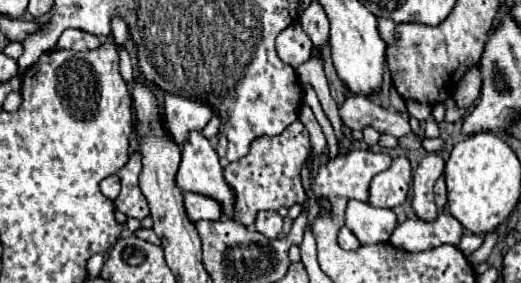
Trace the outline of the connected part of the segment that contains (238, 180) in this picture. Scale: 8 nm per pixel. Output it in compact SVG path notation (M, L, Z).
M297 119L277 137L261 137L251 143L249 155L229 163L225 167L225 181L235 193L235 219L243 225L253 225L259 211L279 207L291 207L305 201L305 191L301 185L301 169L311 153L309 133Z

